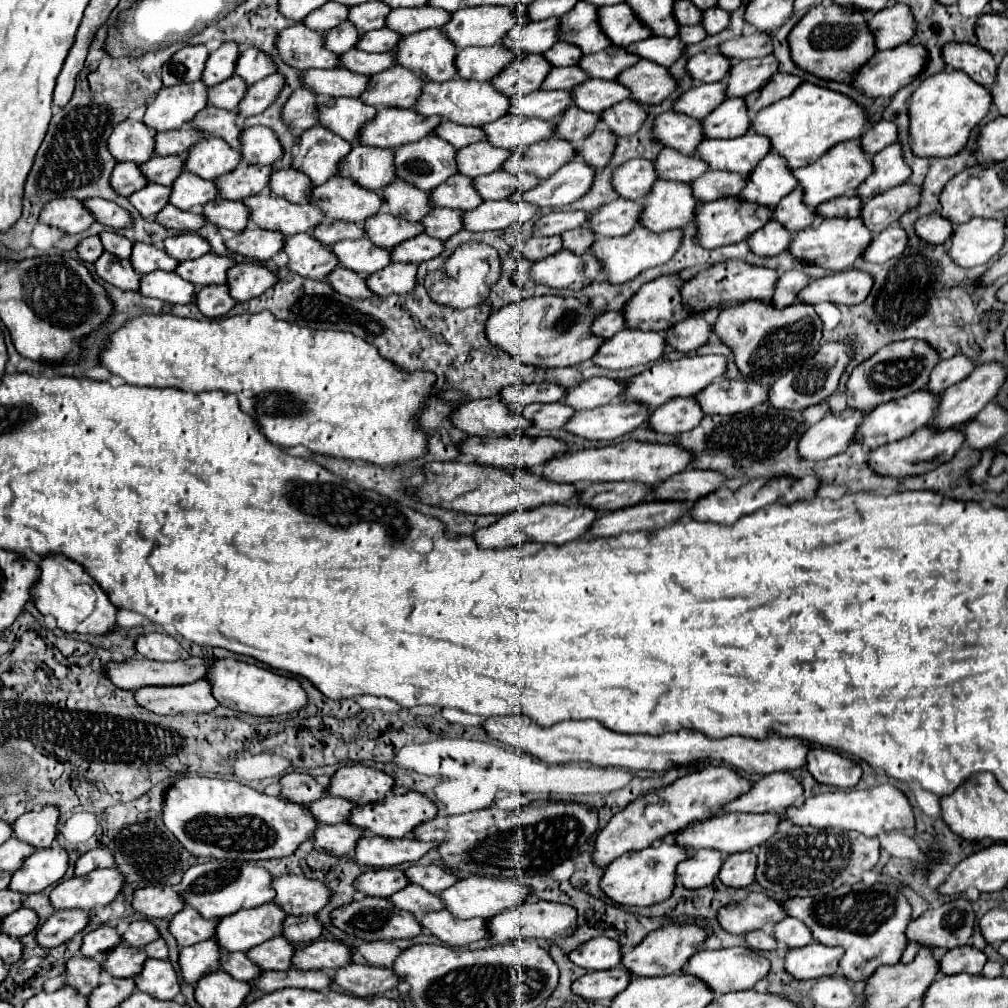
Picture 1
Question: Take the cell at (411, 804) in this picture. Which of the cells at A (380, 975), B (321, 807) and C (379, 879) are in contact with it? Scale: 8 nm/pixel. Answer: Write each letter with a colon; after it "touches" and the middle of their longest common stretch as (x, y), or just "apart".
A: apart
B: touches (349, 813)
C: apart

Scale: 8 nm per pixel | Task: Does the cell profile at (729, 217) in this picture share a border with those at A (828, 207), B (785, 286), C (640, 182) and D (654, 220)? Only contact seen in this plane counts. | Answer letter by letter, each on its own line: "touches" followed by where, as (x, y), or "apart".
A: apart
B: apart
C: apart
D: touches (693, 212)

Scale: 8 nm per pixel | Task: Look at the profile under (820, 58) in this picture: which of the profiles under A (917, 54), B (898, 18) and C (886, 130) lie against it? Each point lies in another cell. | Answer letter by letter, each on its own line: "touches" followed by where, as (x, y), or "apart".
A: touches (862, 65)
B: touches (871, 32)
C: apart

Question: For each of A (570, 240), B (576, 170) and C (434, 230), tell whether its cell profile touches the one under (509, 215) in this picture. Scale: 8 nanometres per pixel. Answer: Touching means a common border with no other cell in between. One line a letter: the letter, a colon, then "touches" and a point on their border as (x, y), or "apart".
A: apart
B: touches (524, 203)
C: touches (461, 220)

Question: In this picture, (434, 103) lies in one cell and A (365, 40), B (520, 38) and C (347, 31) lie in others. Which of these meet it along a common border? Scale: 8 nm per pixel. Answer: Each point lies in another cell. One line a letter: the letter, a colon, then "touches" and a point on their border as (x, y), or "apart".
A: apart
B: apart
C: apart

